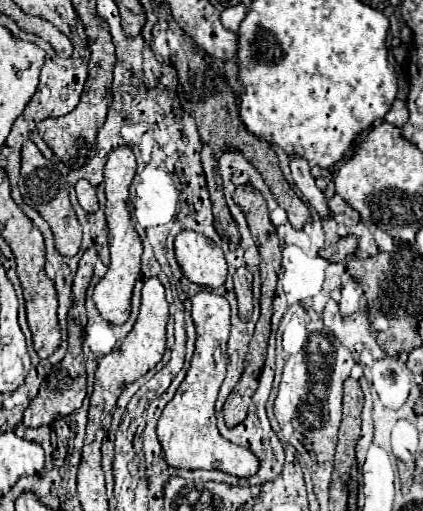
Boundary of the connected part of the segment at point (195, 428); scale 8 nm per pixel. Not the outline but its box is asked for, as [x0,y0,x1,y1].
[158,291,258,477]

